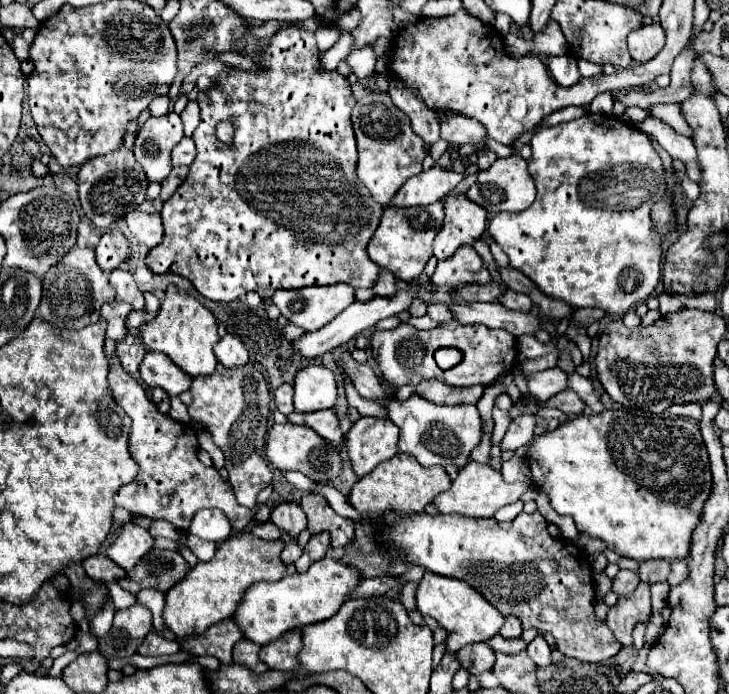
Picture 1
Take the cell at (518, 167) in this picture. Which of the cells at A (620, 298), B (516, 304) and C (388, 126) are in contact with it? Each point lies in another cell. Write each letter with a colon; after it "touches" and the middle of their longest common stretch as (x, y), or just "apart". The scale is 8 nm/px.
A: touches (534, 199)
B: apart
C: apart

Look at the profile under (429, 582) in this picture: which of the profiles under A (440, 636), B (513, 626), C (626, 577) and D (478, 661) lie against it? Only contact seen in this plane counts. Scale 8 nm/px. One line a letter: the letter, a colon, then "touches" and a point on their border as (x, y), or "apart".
A: touches (440, 626)
B: touches (502, 625)
C: apart
D: touches (470, 644)

